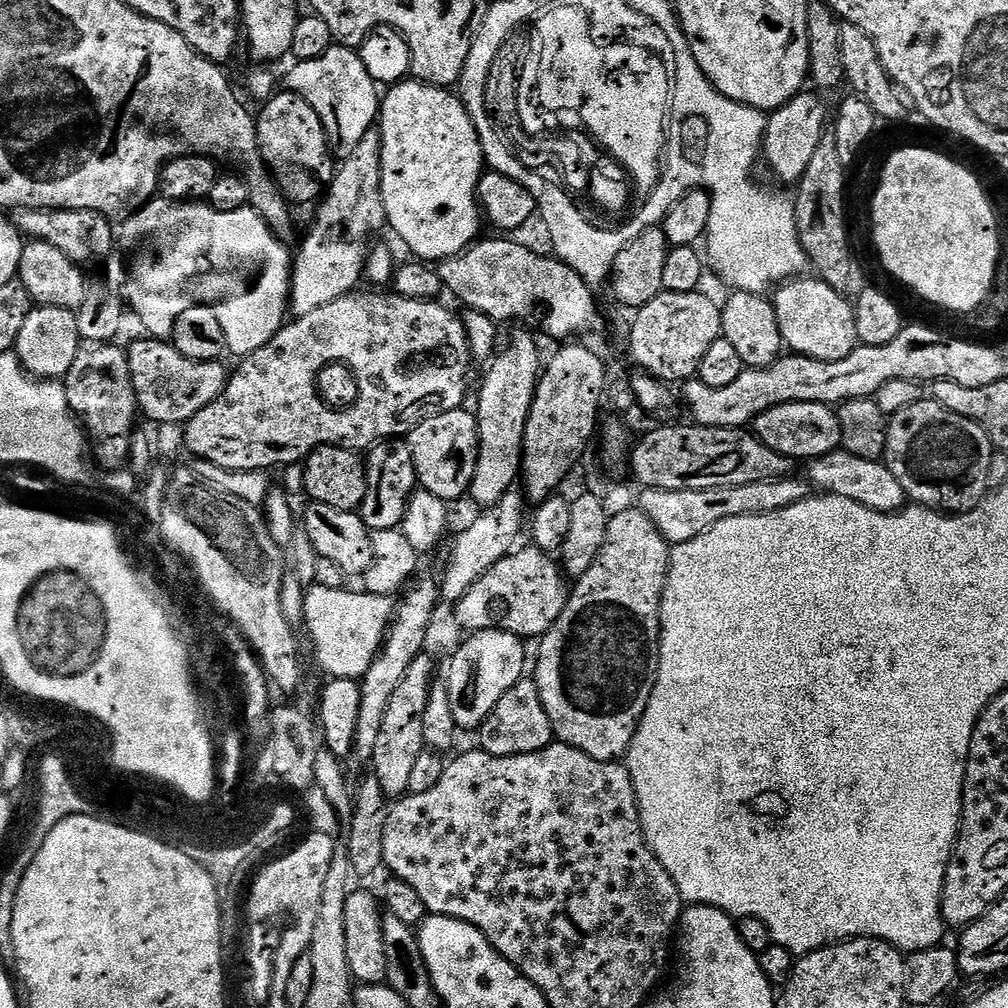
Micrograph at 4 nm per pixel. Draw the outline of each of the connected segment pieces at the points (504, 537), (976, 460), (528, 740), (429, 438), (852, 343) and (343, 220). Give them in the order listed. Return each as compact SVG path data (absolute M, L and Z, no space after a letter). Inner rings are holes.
M510 491L502 498L502 502L483 509L479 513L480 517L469 528L464 528L457 534L456 541L452 544L452 553L448 556L448 565L444 568L444 577L439 577L438 580L441 601L455 602L463 598L466 590L470 590L470 586L474 586L474 582L478 582L478 578L490 570L490 566L497 564L517 547L516 539L519 538L520 531L523 528L525 531L526 528L524 504L526 505L525 497L519 491Z
M925 398L890 417L882 463L890 470L890 474L894 474L894 478L898 478L905 497L913 505L931 508L941 514L959 514L974 510L989 495L988 479L993 451L986 430L982 430L978 422L946 410L946 406L937 400Z
M521 678L514 686L510 686L510 690L502 694L502 702L494 706L492 713L478 729L479 747L492 756L530 754L542 750L553 740L552 723L546 714L546 706L542 706L536 681L532 678Z
M467 407L455 408L446 414L426 418L409 432L406 443L414 458L414 470L419 487L438 498L455 502L469 495L474 466L478 462L480 439L476 417Z
M793 278L781 283L775 289L774 303L776 306L776 317L780 333L785 345L797 356L809 356L822 362L838 362L846 358L858 347L856 338L856 327L854 326L853 305L844 301L845 297L834 291L828 284L819 278L804 280L805 278Z
M372 127L366 134L362 134L362 142L358 142L358 146L354 146L354 151L349 156L343 157L339 161L338 167L335 169L332 183L328 185L326 189L326 195L319 201L318 207L320 209L316 212L316 217L312 220L312 225L308 228L308 237L300 244L300 253L295 253L294 263L292 266L292 286L290 289L290 308L296 316L305 316L312 313L314 310L318 310L318 306L326 306L326 302L334 302L338 298L342 298L347 292L353 291L357 287L356 284L359 280L362 280L364 276L364 264L368 260L368 254L370 251L370 245L373 243L372 235L381 227L382 229L386 224L386 206L382 202L382 146L383 140L380 138L379 127Z

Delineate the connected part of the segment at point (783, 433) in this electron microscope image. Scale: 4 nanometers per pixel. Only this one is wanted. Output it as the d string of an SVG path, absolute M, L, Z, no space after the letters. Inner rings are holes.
M794 402L774 406L757 416L750 428L770 450L778 450L778 454L790 456L796 462L811 462L840 448L840 423L836 412L826 404Z

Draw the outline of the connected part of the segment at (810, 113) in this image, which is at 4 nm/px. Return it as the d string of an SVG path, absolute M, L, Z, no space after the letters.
M802 90L789 104L784 104L767 117L764 126L763 159L768 159L768 168L784 184L795 185L806 174L818 142L826 135L824 128L824 104L815 96L815 91Z

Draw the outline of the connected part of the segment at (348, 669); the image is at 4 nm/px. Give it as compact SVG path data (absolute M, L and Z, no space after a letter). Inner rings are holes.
M321 584L309 587L304 594L303 627L308 628L308 636L312 639L312 652L316 655L316 664L325 672L325 677L359 681L366 674L366 670L370 670L374 658L380 652L380 645L388 634L394 619L394 600L391 596L375 596L363 590L348 591L347 587L327 588Z

